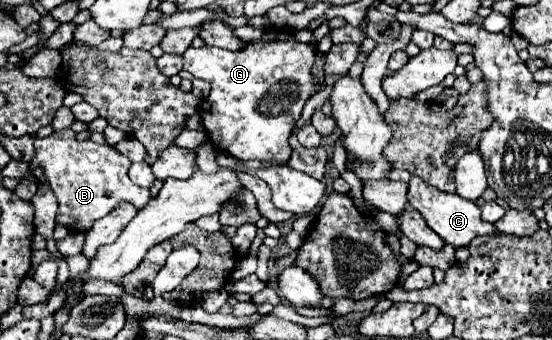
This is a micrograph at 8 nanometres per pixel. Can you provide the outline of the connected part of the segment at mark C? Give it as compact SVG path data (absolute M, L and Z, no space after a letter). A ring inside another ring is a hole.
M412 177L410 183L408 183L408 201L410 205L422 213L422 217L426 219L428 227L432 231L436 231L444 243L448 245L454 245L454 247L466 247L470 245L470 241L478 235L496 235L496 227L492 223L486 223L482 221L480 217L480 205L474 203L474 201L468 201L456 193L444 193L444 191L438 191L436 187L432 185L426 185L420 177Z

